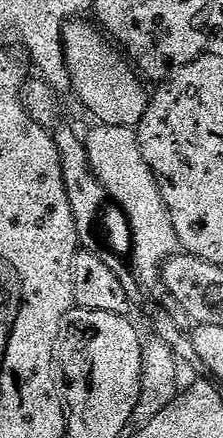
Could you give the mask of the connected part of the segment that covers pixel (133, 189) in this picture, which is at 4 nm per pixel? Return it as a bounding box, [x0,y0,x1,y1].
[84,123,180,279]

